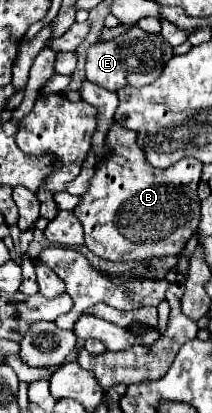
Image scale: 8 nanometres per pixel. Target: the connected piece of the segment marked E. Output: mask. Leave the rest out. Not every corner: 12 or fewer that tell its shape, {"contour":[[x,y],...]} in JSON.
{"contour":[[131,28],[87,52],[87,80],[117,92],[129,72],[161,74],[161,34]]}

